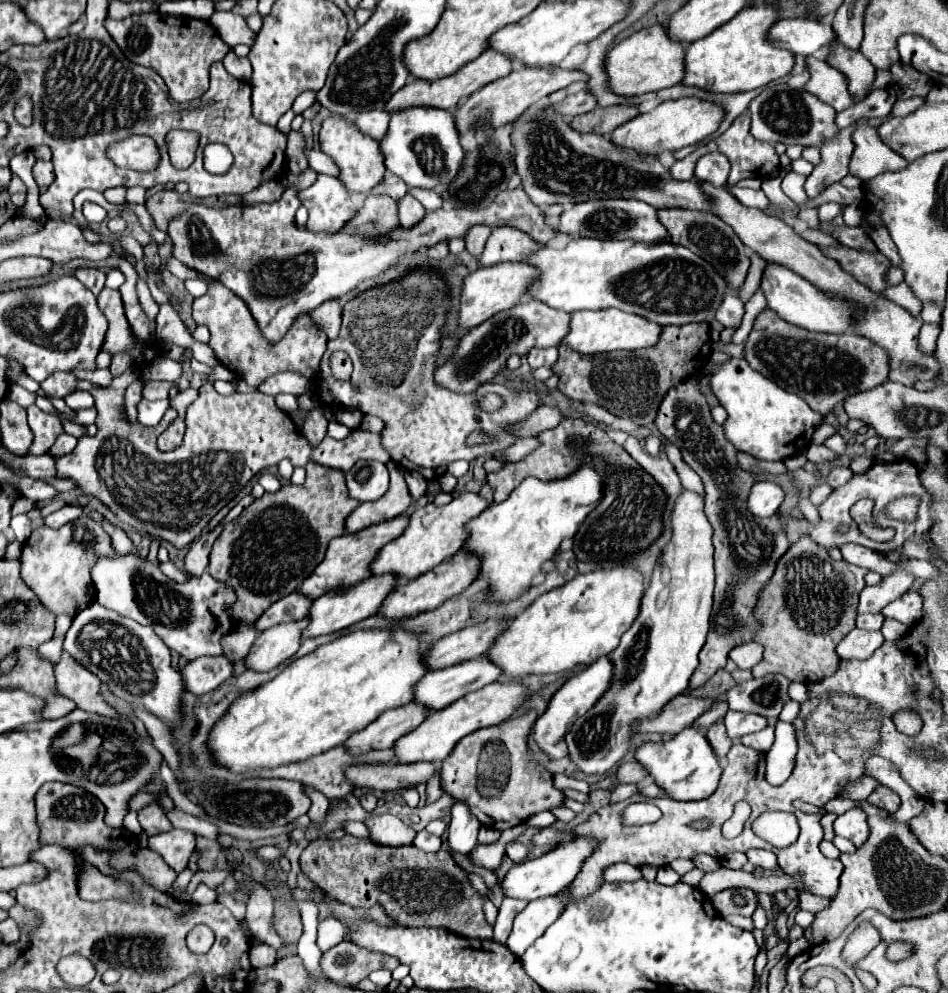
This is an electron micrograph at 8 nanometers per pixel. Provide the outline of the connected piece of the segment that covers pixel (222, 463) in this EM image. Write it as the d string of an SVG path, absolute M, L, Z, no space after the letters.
M132 365L122 377L114 377L110 387L98 389L88 381L80 381L80 389L88 389L94 399L96 399L96 421L94 425L98 427L94 437L84 437L78 441L76 449L70 455L64 455L56 459L58 473L76 479L78 487L96 499L100 499L122 523L132 525L138 531L144 531L152 537L160 537L174 545L176 549L184 549L194 541L202 529L208 525L208 521L224 507L228 505L240 491L242 487L260 471L268 467L276 467L282 459L290 459L294 467L306 467L308 461L314 461L318 465L338 469L348 473L352 465L360 459L374 459L380 463L388 463L392 457L382 445L382 435L380 433L368 433L362 429L354 429L346 439L336 441L332 437L324 437L324 441L316 447L308 443L308 439L298 433L294 421L276 405L274 397L270 395L260 395L258 391L252 393L234 393L234 395L218 395L216 389L210 383L204 383L200 387L200 395L192 405L190 411L186 413L186 435L184 441L178 449L174 451L160 451L156 449L156 439L158 435L168 427L170 423L170 411L162 417L162 421L156 427L144 427L140 423L128 427L124 419L120 419L122 403L124 403L124 389L136 381L138 369Z

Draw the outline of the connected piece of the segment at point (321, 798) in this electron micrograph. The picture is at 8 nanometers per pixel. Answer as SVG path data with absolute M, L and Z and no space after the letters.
M304 785L304 793L310 797L310 801L312 801L312 807L310 807L310 811L308 811L308 815L310 815L310 819L312 821L316 821L316 823L322 823L324 821L324 815L326 815L326 811L328 811L328 805L330 805L330 799L326 797L326 795L322 795L320 791L316 791L316 789L312 789L312 787L306 787Z

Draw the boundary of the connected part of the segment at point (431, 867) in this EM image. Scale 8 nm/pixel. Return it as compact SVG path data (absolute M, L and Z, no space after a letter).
M346 835L340 841L310 841L300 855L300 867L330 897L352 907L378 903L406 927L448 927L464 937L492 939L492 927L484 919L486 897L472 887L468 873L446 849L426 853L414 845L384 847Z

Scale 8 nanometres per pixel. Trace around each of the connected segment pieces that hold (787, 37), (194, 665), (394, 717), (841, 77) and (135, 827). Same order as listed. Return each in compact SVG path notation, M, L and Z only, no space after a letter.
M782 19L770 31L772 45L790 49L794 53L812 55L814 51L828 47L836 39L836 31L828 21L808 19Z
M204 657L188 663L182 671L186 691L204 695L220 687L228 677L234 675L232 663L226 657Z
M408 703L404 707L388 709L374 723L370 723L360 735L352 735L344 745L352 751L368 751L368 749L388 749L392 747L400 735L410 733L426 719L428 709L420 703Z
M808 57L808 69L812 75L804 87L808 93L832 105L836 111L844 111L855 104L852 93L848 93L848 81L844 73L814 57Z
M130 811L123 820L123 827L136 836L143 831L137 817L137 811Z

